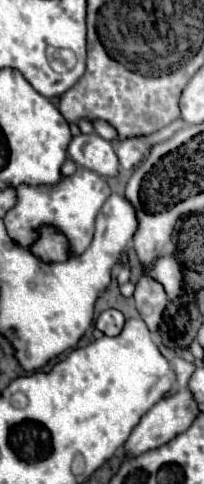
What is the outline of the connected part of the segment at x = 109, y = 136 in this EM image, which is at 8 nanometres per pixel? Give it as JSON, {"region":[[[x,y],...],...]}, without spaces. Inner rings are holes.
{"region":[[[94,121],[94,129],[96,129],[96,133],[98,133],[102,139],[106,139],[106,141],[114,141],[114,139],[118,137],[116,129],[114,129],[112,125],[108,125],[106,121]]]}

